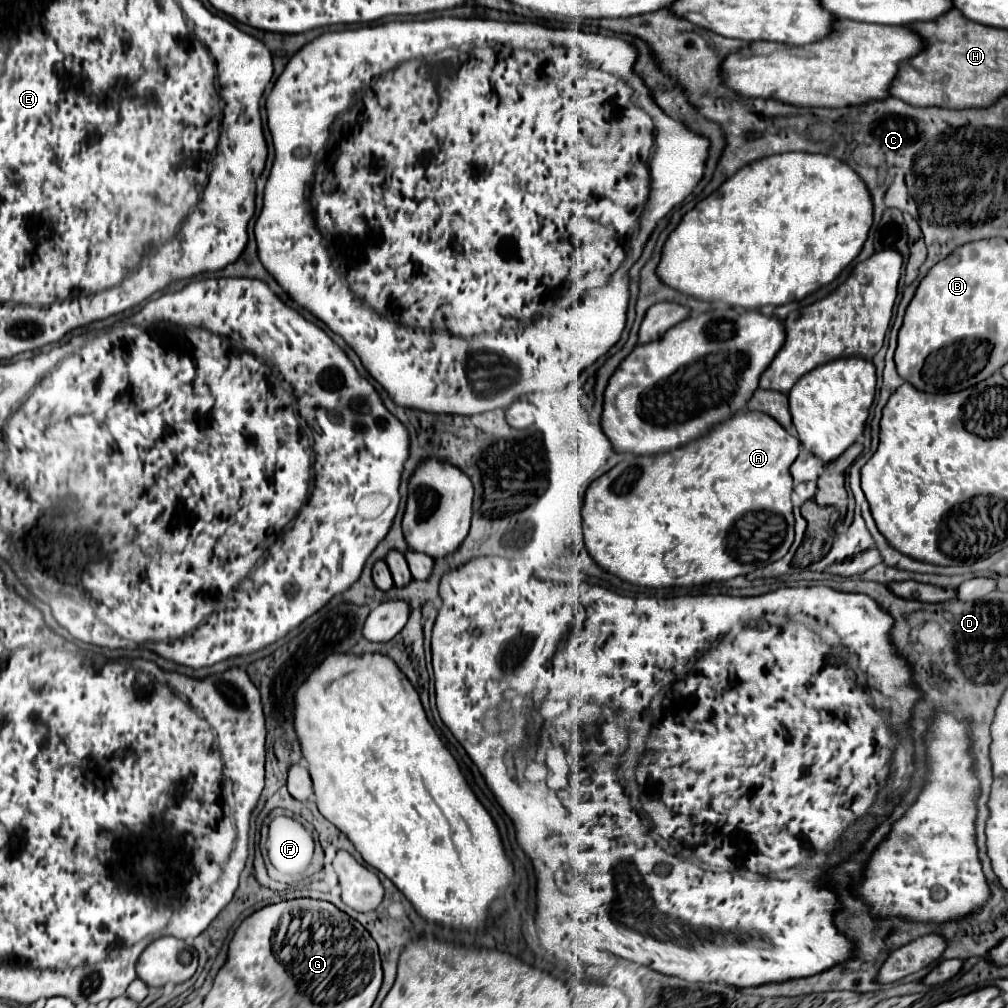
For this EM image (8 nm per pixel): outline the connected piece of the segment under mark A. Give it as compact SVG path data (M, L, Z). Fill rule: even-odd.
M745 411L745 413L735 413L729 421L723 421L711 429L709 435L701 437L699 441L687 443L681 449L661 453L657 457L637 457L637 455L627 455L625 461L615 465L611 471L595 479L585 495L585 505L583 505L583 529L585 529L585 547L593 561L603 567L605 571L617 575L623 581L643 585L643 587L692 587L700 586L701 583L711 583L711 581L727 581L739 575L749 575L757 569L767 567L769 563L779 561L791 547L793 543L793 505L791 505L791 491L793 491L793 477L789 467L795 463L797 453L799 453L799 439L789 435L773 417L757 411Z

